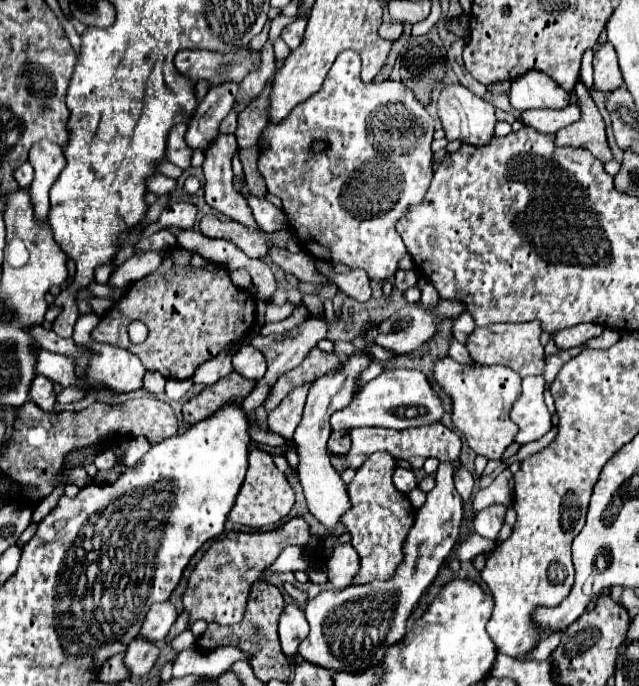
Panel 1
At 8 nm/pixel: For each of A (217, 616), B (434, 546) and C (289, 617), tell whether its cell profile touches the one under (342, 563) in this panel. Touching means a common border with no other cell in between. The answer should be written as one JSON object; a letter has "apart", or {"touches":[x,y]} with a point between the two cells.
{"A":{"touches":[334,550]},"B":{"touches":[342,588]},"C":"apart"}

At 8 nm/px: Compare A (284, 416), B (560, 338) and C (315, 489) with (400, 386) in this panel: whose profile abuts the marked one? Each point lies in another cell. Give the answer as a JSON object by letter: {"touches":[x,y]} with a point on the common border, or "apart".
{"A":"apart","B":"apart","C":{"touches":[337,411]}}

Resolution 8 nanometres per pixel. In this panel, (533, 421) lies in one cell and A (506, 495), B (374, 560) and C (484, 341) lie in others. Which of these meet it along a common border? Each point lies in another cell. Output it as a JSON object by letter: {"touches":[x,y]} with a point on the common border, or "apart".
{"A":"apart","B":"apart","C":{"touches":[532,374]}}

